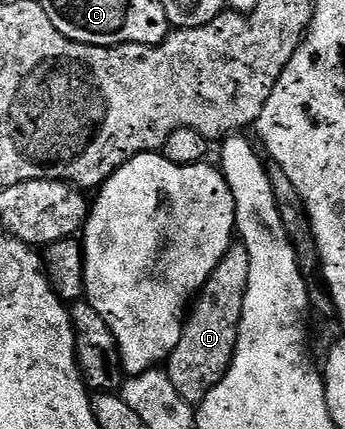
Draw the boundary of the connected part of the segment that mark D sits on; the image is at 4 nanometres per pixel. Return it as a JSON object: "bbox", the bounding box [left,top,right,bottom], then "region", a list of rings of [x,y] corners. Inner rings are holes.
{"bbox":[165,244,251,402],"region":[[[233,244],[190,307],[187,321],[183,324],[181,340],[165,363],[165,372],[169,380],[173,380],[173,388],[181,392],[186,402],[203,402],[205,396],[209,396],[209,392],[217,388],[217,384],[231,367],[231,361],[235,358],[235,345],[239,339],[250,263],[251,257],[246,248],[241,244]]]}

